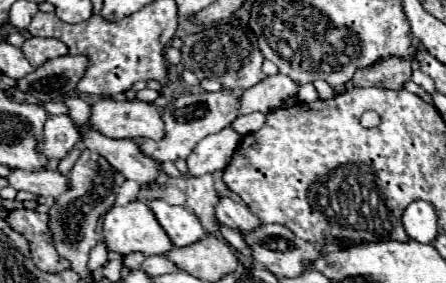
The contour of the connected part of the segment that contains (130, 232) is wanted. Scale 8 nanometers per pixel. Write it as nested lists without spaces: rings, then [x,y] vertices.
[[[135,200],[129,202],[125,206],[113,206],[105,216],[103,216],[103,228],[101,228],[103,240],[107,244],[109,250],[127,256],[133,252],[141,252],[145,256],[163,256],[169,254],[175,246],[171,242],[171,238],[167,236],[167,232],[161,228],[161,224],[157,222],[155,214],[149,210],[147,204]]]

